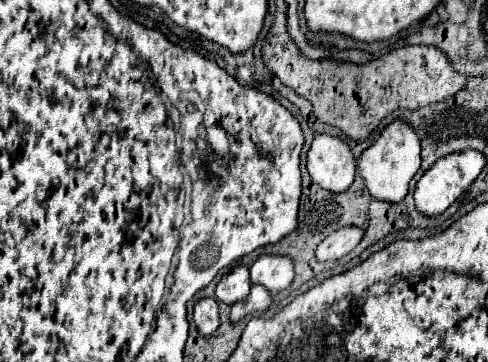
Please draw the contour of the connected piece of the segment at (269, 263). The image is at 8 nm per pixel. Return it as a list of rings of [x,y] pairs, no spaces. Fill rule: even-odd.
[[[263,254],[251,266],[251,284],[261,284],[271,294],[285,290],[293,282],[293,276],[293,260],[289,256]]]

